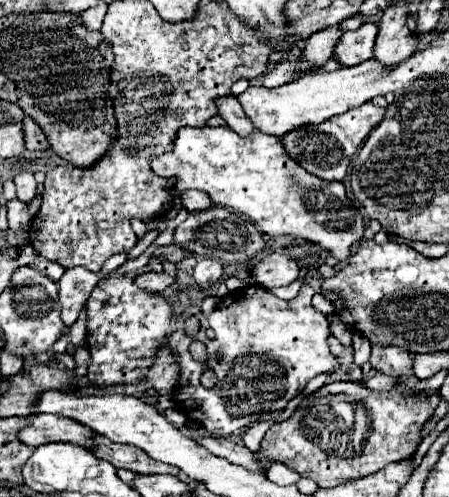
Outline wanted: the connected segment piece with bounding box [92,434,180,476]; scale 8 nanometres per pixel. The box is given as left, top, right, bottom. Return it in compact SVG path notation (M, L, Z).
M94 434L94 442L98 448L92 450L96 458L110 462L114 468L126 468L136 474L170 474L170 476L180 476L180 470L168 464L162 464L154 458L150 458L146 452L138 450L136 446L126 446L126 444L114 444L108 438Z

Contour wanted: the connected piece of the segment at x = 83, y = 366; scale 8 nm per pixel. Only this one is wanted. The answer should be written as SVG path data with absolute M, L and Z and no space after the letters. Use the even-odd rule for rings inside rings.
M78 346L78 348L76 348L74 360L76 360L76 370L74 370L74 372L76 372L78 376L84 376L86 370L88 370L88 362L90 362L90 354L88 354L86 346Z

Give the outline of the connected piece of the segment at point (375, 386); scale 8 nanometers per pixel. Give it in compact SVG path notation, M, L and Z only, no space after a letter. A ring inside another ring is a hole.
M378 372L376 376L372 376L368 382L366 382L366 386L370 388L370 390L390 390L392 386L396 386L396 382L398 382L398 378L394 378L394 376L386 376L386 374L382 374L382 372Z

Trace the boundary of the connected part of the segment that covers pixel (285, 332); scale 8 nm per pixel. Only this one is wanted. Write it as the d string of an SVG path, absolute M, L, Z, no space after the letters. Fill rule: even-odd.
M302 284L296 298L280 300L262 286L246 286L228 294L210 316L204 316L200 308L190 306L178 318L178 330L168 338L168 348L178 352L182 370L178 388L172 392L176 402L182 404L182 412L190 420L206 426L208 434L230 436L236 430L262 420L270 412L284 410L286 404L302 392L314 376L334 372L338 362L328 348L328 320L322 312L314 310L314 294L316 292L310 284ZM190 316L200 320L196 340L206 346L206 364L200 364L190 356L188 348L194 338L184 332L184 322ZM208 328L214 330L214 340L206 336ZM218 352L224 354L222 360L216 358ZM206 368L214 370L218 376L218 384L212 390L206 390L200 384L200 376Z

